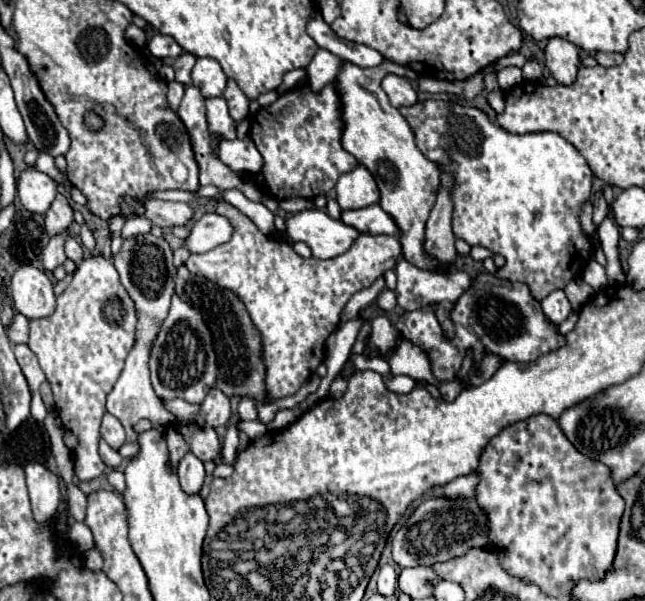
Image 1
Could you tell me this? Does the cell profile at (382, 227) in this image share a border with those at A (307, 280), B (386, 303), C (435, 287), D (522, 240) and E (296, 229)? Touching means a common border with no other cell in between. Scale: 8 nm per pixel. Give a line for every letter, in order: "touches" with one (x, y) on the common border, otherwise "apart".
A: touches (379, 234)
B: apart
C: apart
D: apart
E: touches (350, 226)

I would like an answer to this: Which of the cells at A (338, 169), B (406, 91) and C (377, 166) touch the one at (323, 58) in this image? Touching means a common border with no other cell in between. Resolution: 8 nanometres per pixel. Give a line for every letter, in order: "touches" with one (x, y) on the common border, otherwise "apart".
A: touches (320, 90)
B: apart
C: touches (338, 72)

